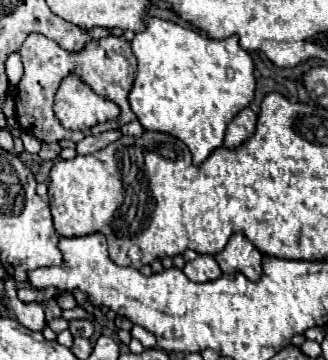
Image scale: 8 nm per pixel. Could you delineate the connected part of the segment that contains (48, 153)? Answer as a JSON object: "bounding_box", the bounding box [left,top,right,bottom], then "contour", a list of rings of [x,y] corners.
{"bounding_box":[38,143,62,161],"contour":[[[42,143],[42,149],[40,149],[38,155],[44,161],[54,161],[54,159],[58,159],[60,151],[62,151],[62,147],[58,143]]]}

